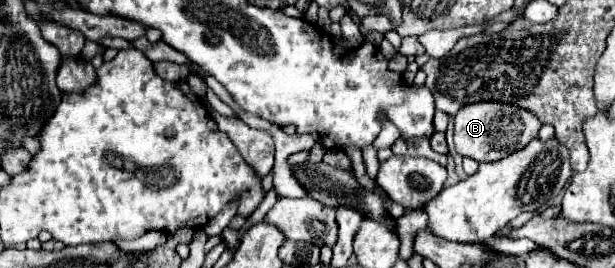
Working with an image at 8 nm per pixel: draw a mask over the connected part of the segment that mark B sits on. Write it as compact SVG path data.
M477 102L463 106L455 116L455 148L461 156L477 162L497 162L525 148L539 132L541 122L531 112L499 102Z

